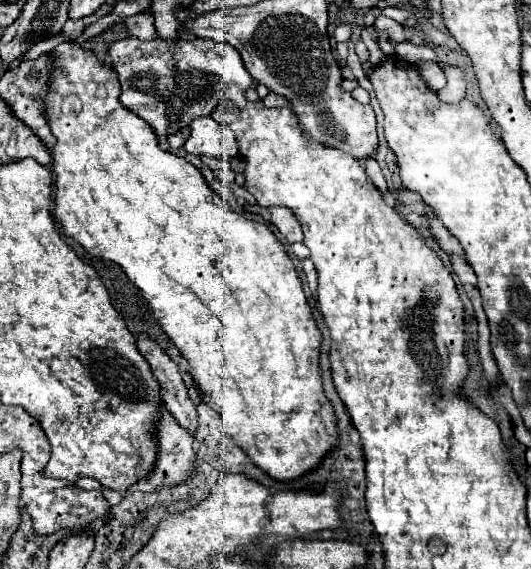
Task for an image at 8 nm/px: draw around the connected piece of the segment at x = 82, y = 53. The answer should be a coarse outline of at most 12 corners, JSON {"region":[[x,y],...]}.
{"region":[[53,51],[55,217],[141,289],[251,461],[337,443],[273,231]]}

